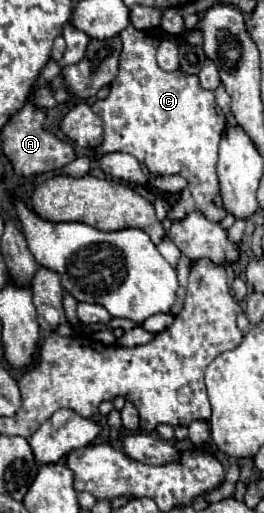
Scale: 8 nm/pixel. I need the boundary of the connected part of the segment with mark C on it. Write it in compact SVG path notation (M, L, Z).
M127 27L121 31L123 39L123 51L119 61L119 75L111 83L111 93L103 101L93 103L93 111L103 119L103 143L95 149L95 157L103 157L107 153L129 153L133 155L141 165L145 165L153 175L181 175L187 179L187 187L179 193L177 205L169 209L167 217L171 221L181 221L185 215L197 211L205 215L209 221L217 223L225 217L225 211L221 211L215 205L215 195L219 193L217 183L217 149L221 141L221 133L225 129L225 117L221 109L215 103L215 95L211 91L203 91L199 87L197 75L185 75L183 71L167 73L159 69L155 61L155 47L147 33Z

